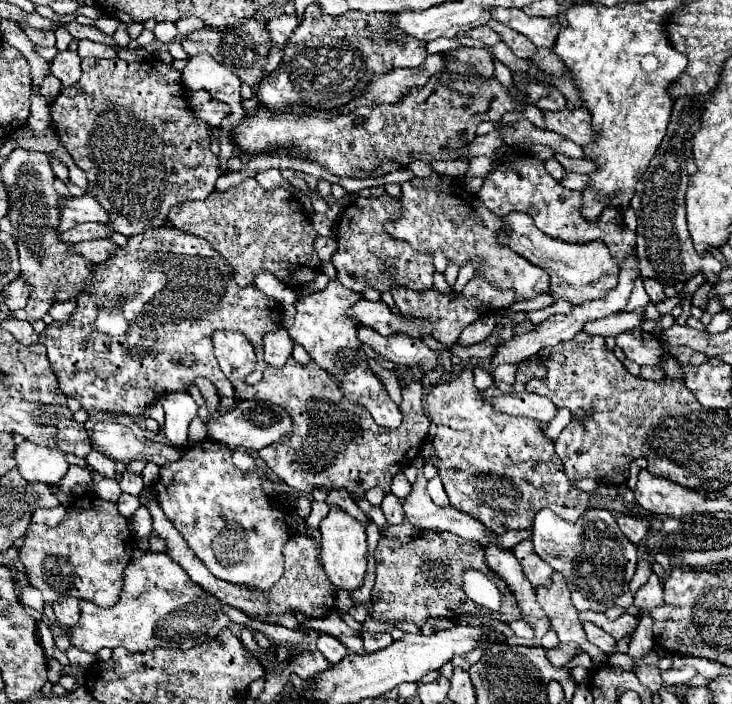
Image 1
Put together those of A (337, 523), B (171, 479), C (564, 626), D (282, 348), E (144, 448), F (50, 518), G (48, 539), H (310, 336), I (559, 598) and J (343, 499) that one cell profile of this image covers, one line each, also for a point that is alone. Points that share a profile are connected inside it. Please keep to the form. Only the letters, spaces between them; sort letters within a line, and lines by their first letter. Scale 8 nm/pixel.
A
B
C I
D
E
F
G
H
J

